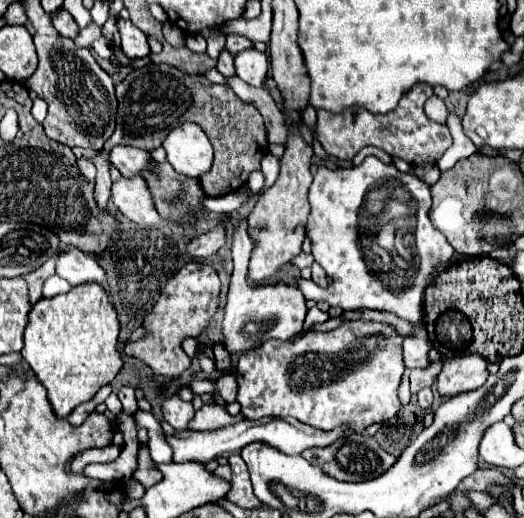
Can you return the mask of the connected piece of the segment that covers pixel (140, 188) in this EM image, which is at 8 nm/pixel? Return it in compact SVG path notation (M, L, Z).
M141 177L117 179L111 187L111 201L127 219L137 225L153 227L161 221L159 213L153 207L147 183Z

